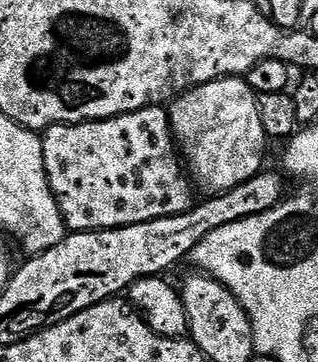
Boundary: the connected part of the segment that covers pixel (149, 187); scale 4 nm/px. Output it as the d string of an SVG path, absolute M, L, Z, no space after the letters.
M163 106L144 107L134 113L98 119L94 123L56 123L43 132L42 142L44 172L69 232L129 227L158 217L174 217L193 206L194 187L182 166L172 134L172 121Z

